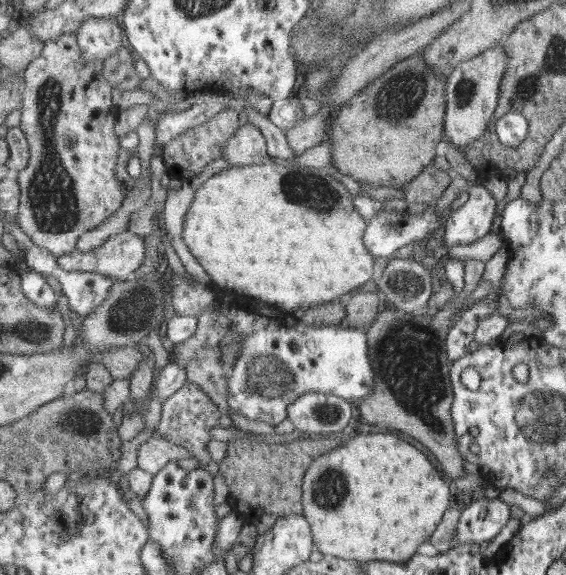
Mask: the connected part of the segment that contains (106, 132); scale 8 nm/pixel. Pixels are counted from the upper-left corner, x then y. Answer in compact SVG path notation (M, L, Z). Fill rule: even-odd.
M71 32L53 41L48 41L47 46L45 46L45 52L35 59L33 63L25 71L27 75L27 87L24 92L25 101L22 110L22 121L20 123L21 128L23 129L27 139L30 143L30 161L29 165L17 176L22 185L22 207L18 212L18 219L20 221L21 228L23 233L28 235L30 239L38 246L45 247L56 258L63 256L67 253L74 252L77 250L77 243L79 239L87 233L87 231L92 231L97 229L100 225L103 225L105 221L115 215L123 203L125 203L125 191L121 189L121 181L117 179L117 161L119 161L119 153L121 153L124 146L122 142L117 137L117 123L122 121L123 114L120 112L119 107L113 103L113 85L111 81L107 79L107 75L103 73L102 60L87 60L85 58L85 52L83 52L82 45L78 40L78 32Z

